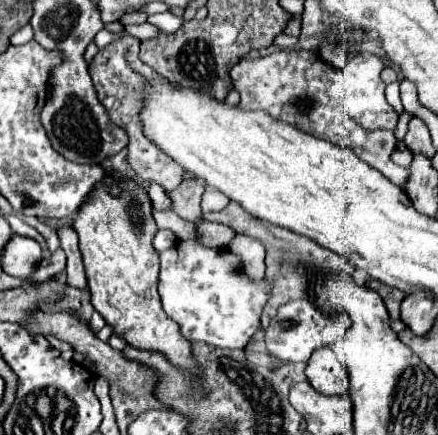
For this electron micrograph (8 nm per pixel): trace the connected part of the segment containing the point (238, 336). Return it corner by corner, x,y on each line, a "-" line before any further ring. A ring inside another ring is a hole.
178,239
170,249
158,251
158,257
162,307
180,325
182,335
214,347
244,349
258,331
262,309
270,299
268,281
250,281
242,259
228,247
212,249
196,239

